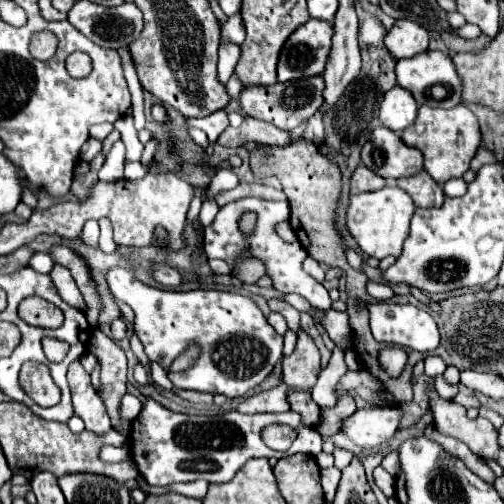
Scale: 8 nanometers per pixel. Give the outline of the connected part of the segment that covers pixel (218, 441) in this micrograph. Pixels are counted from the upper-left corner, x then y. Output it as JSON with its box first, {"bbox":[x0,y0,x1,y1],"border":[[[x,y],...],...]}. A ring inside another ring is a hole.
{"bbox":[129,398,323,486],"border":[[[145,398],[141,414],[131,424],[129,434],[129,452],[137,464],[139,474],[151,486],[165,486],[173,482],[191,482],[191,480],[207,480],[211,484],[229,482],[235,472],[251,458],[283,458],[297,452],[317,456],[321,452],[323,438],[315,428],[301,426],[301,418],[297,412],[281,412],[281,414],[241,414],[237,410],[225,412],[221,416],[189,416],[177,414],[155,402],[153,398]],[[267,424],[289,424],[297,428],[297,438],[287,452],[275,452],[267,448],[261,440],[261,428]]]}

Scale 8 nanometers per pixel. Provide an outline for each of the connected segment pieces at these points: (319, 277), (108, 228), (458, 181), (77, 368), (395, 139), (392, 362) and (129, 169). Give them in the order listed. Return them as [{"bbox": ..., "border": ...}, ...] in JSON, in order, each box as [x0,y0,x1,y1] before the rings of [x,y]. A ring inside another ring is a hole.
[{"bbox":[303,256,325,282],"border":[[[307,256],[307,258],[303,260],[303,270],[305,270],[309,276],[313,276],[317,282],[323,282],[323,278],[325,278],[325,272],[323,272],[321,264],[315,262],[311,256]]]},{"bbox":[99,218,115,252],"border":[[[101,218],[99,220],[99,226],[101,226],[101,238],[99,238],[99,246],[103,252],[113,252],[115,250],[115,242],[113,242],[113,226],[109,222],[109,218]]]},{"bbox":[443,178,467,196],"border":[[[455,178],[455,180],[449,180],[443,184],[445,196],[463,196],[465,190],[467,190],[467,184],[463,178]]]},{"bbox":[67,360,111,436],"border":[[[79,360],[75,364],[71,364],[71,368],[67,372],[67,382],[71,388],[75,414],[85,422],[85,430],[89,430],[97,436],[105,436],[111,430],[107,408],[105,408],[101,396],[91,386],[91,378],[83,370]]]},{"bbox":[361,128,423,178],"border":[[[377,128],[361,150],[361,162],[383,178],[415,176],[423,170],[423,154],[403,144],[401,136],[389,128]]]},{"bbox":[381,348,407,376],"border":[[[385,348],[381,350],[381,366],[391,374],[391,376],[399,376],[403,366],[407,362],[407,354],[403,348]]]},{"bbox":[124,162,147,180],"border":[[[130,162],[125,165],[124,178],[137,180],[137,178],[143,178],[145,172],[147,172],[147,167],[143,166],[140,162]]]}]

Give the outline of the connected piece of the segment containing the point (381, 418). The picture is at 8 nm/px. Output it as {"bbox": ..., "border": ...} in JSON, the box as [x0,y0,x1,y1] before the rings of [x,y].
{"bbox":[341,406,401,448],"border":[[[401,406],[361,408],[341,422],[341,432],[361,448],[379,448],[399,430],[401,416]]]}

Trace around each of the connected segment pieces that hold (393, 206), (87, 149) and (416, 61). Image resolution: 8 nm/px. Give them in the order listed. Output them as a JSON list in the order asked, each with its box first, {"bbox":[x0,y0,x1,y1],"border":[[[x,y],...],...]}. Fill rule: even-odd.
[{"bbox":[347,186,415,260],"border":[[[385,186],[375,192],[355,194],[349,196],[347,230],[351,232],[351,236],[355,238],[355,242],[359,244],[365,256],[375,256],[379,260],[385,256],[399,256],[403,248],[403,240],[407,238],[409,232],[409,220],[413,210],[415,206],[411,196],[397,186]]]},{"bbox":[81,138,101,162],"border":[[[89,138],[89,140],[83,144],[83,148],[81,148],[81,158],[83,158],[85,162],[91,162],[99,152],[101,152],[101,142]]]},{"bbox":[395,50,461,108],"border":[[[431,50],[431,52],[415,54],[411,58],[397,60],[395,74],[397,74],[397,84],[409,90],[419,106],[425,104],[429,108],[453,108],[461,104],[461,84],[459,84],[455,66],[451,64],[451,58],[439,50]]]}]

